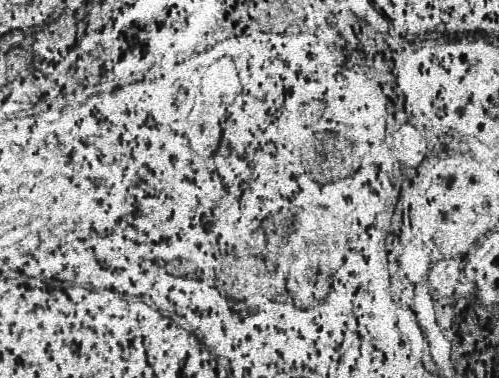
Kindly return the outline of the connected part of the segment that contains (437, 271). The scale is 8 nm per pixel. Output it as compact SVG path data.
M453 254L441 258L439 262L435 262L431 266L431 290L435 292L441 292L445 296L451 296L457 288L457 284L463 282L463 276L461 276L461 268L457 264L457 258Z

